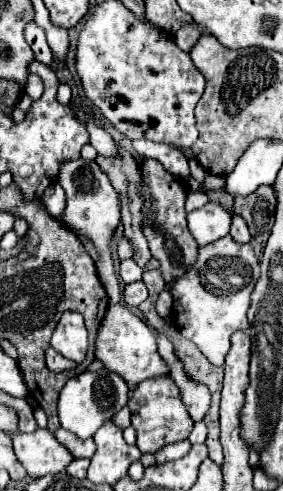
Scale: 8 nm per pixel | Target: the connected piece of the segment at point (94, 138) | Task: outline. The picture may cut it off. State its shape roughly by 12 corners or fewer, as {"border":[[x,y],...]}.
{"border":[[80,110],[74,112],[86,120],[90,144],[98,154],[116,158],[120,152],[114,138],[90,116]]}

